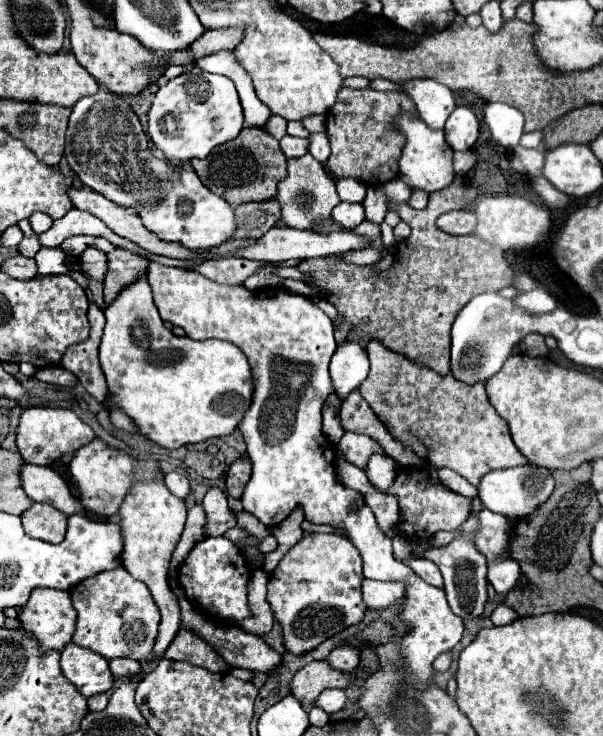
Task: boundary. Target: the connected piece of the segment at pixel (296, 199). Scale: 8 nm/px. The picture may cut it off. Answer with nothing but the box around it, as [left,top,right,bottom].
[276,158,342,234]

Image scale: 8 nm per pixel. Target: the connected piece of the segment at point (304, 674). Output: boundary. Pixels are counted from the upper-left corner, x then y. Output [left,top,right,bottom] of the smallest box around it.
[292,660,352,706]

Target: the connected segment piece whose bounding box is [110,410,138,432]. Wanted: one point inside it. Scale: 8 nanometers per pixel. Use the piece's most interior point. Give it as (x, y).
(119, 419)

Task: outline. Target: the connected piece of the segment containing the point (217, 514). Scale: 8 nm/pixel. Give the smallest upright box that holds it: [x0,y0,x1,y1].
[202,486,236,536]

